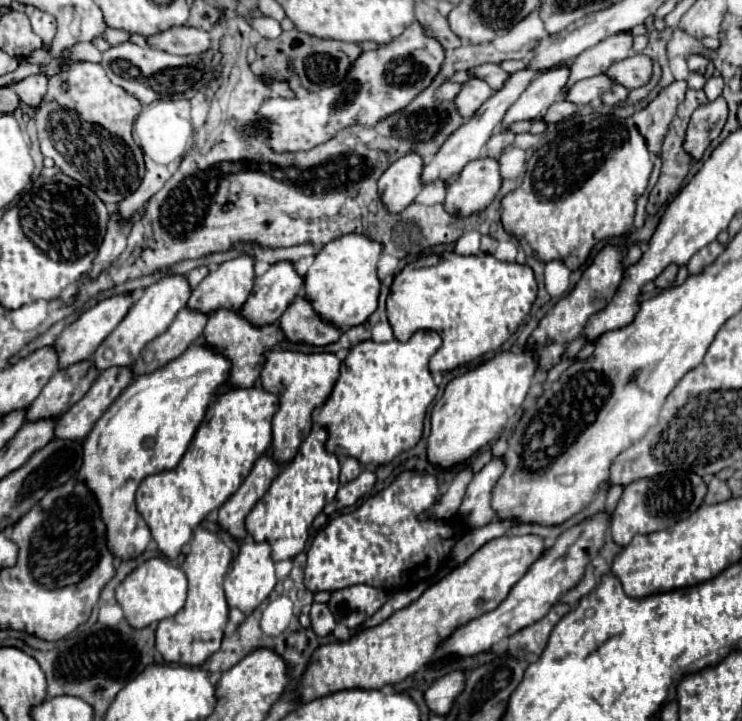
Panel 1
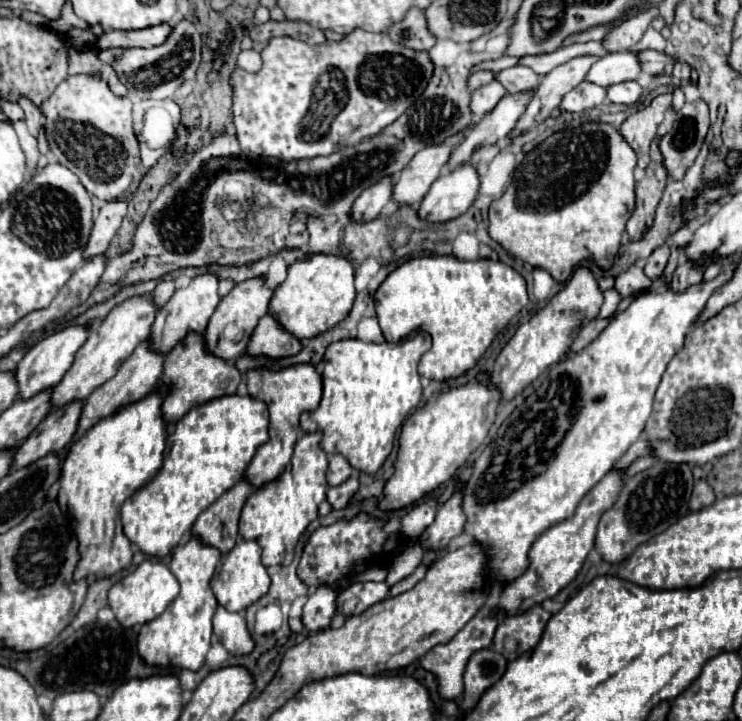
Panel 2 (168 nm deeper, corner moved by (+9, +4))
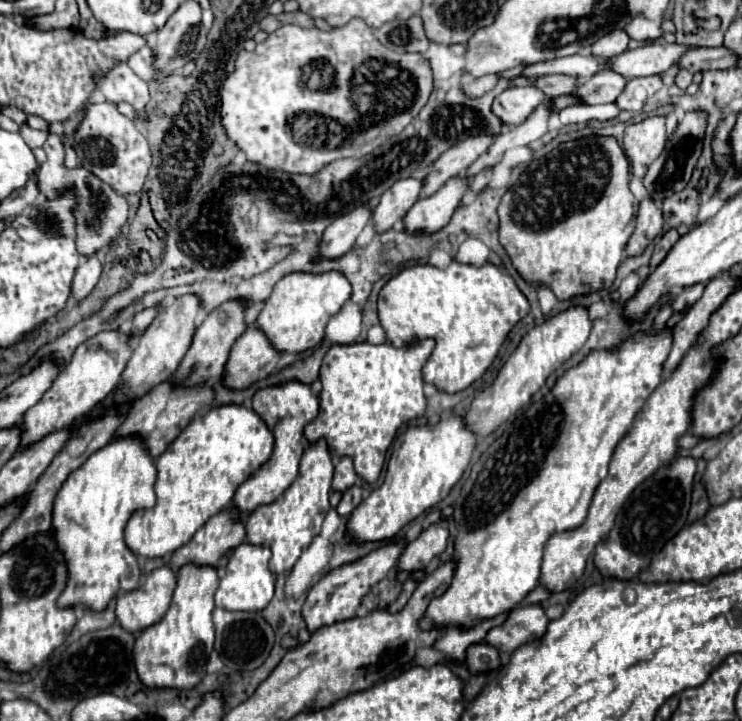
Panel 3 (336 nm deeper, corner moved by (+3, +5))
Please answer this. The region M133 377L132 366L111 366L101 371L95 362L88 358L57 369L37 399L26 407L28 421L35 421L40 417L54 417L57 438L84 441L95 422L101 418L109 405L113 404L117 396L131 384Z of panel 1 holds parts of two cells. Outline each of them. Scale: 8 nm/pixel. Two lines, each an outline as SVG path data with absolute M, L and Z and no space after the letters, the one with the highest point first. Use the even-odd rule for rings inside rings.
M88 358L57 369L37 399L26 407L28 421L40 417L60 417L87 394L100 374L101 370Z
M111 366L102 370L87 394L56 418L56 437L84 441L95 422L131 384L133 377L132 366Z

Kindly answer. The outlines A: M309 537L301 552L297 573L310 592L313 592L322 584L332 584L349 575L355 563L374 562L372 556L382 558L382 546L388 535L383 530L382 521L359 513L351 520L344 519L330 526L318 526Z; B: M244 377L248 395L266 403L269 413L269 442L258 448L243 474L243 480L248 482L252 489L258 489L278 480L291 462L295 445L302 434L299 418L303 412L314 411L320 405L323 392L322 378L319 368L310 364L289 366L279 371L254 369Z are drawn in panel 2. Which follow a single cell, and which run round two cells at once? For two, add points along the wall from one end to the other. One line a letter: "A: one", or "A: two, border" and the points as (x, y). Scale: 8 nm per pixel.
A: one
B: one

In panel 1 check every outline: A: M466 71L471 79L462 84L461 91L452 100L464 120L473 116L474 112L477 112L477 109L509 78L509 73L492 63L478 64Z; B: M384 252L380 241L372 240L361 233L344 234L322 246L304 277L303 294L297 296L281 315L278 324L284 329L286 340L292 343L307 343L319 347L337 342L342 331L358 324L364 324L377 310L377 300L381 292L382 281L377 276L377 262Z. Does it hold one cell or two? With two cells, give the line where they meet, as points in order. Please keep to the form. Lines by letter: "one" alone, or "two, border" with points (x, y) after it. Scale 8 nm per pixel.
A: two, border (471, 77), (479, 77), (495, 90)
B: two, border (303, 294), (322, 316), (335, 323), (342, 330)

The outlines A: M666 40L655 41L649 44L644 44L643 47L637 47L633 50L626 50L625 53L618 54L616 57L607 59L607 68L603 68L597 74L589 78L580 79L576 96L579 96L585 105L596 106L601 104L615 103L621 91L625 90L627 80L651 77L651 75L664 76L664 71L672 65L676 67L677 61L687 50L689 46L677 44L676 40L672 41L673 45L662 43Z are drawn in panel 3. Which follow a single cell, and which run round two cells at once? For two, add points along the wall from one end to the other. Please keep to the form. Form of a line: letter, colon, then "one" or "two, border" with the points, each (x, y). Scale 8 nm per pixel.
A: two, border (606, 68), (616, 71), (626, 80)

